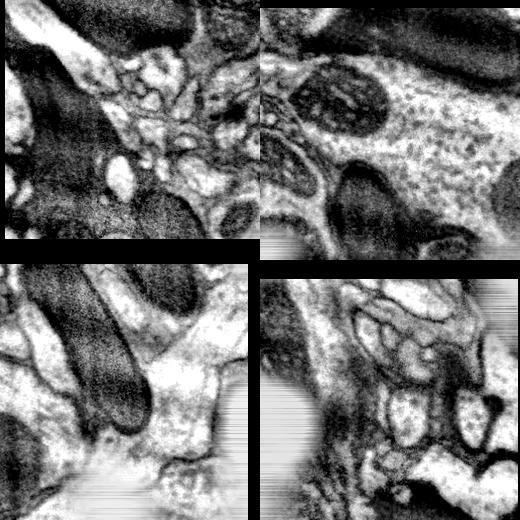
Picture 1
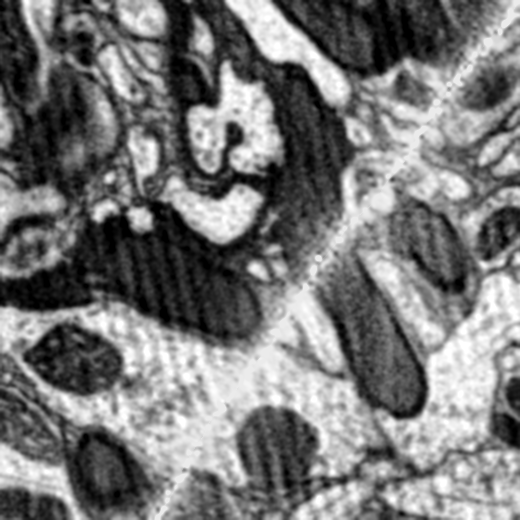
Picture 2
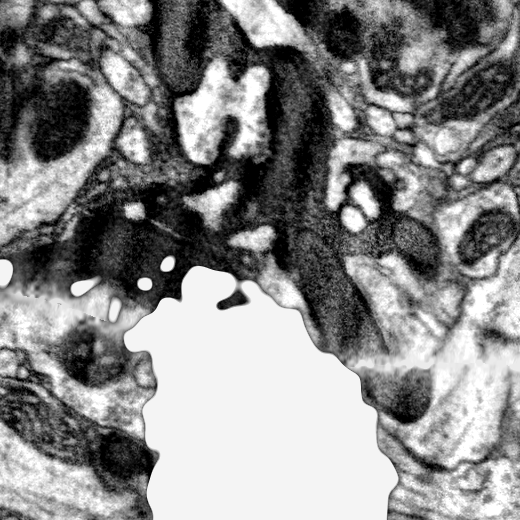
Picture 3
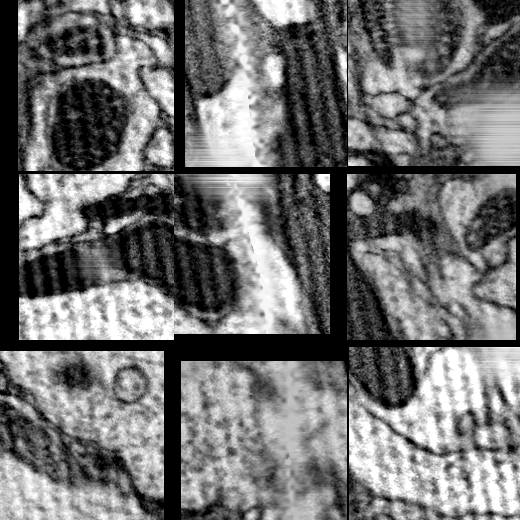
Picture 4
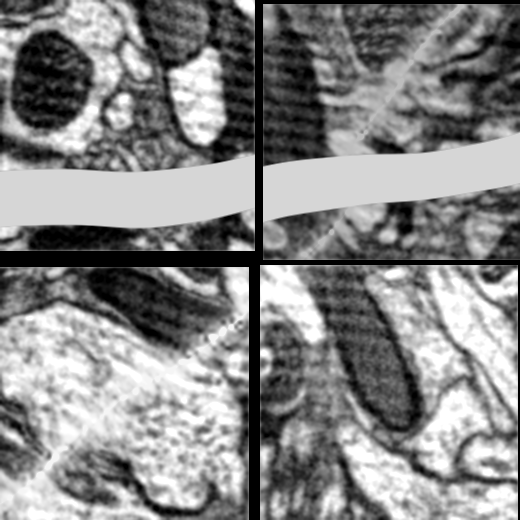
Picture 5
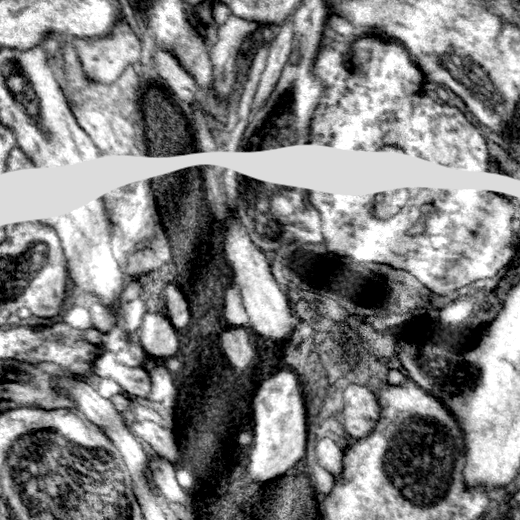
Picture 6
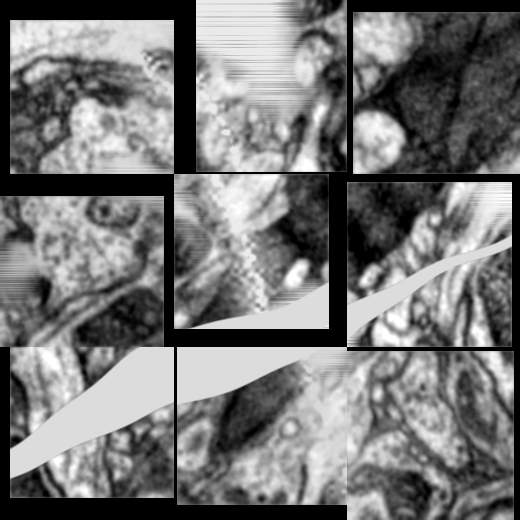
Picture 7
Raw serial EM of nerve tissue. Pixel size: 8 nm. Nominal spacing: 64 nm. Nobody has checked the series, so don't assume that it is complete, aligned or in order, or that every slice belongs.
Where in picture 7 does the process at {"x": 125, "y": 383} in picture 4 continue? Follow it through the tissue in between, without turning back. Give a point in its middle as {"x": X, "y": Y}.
{"x": 109, "y": 209}

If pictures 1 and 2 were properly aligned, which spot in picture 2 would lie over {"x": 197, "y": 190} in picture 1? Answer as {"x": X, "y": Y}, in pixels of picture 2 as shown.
{"x": 456, "y": 205}

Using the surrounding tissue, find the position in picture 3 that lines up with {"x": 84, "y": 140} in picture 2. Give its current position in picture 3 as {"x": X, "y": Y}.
{"x": 76, "y": 131}

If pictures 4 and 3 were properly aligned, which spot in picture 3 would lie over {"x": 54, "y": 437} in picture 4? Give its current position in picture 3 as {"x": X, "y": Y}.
{"x": 74, "y": 426}

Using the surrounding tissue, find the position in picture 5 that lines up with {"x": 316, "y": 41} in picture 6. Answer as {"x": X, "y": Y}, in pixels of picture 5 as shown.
{"x": 242, "y": 496}

